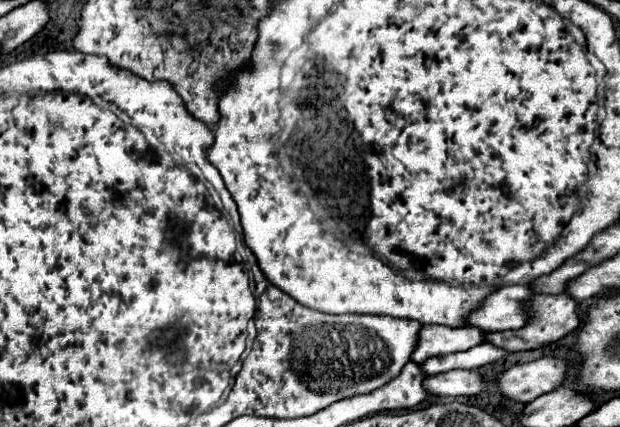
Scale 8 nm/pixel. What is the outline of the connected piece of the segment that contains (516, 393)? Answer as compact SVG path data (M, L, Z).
M539 358L535 362L517 364L495 378L501 396L527 404L537 396L557 388L567 374L567 362L557 358Z

